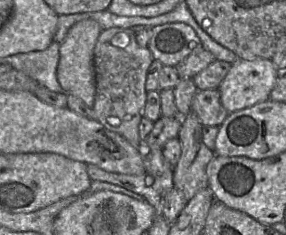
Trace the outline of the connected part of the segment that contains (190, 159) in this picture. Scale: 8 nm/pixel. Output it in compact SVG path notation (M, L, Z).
M192 111L181 118L178 134L181 155L173 168L173 183L174 188L182 192L187 201L209 187L206 168L216 155L203 142L202 127Z

